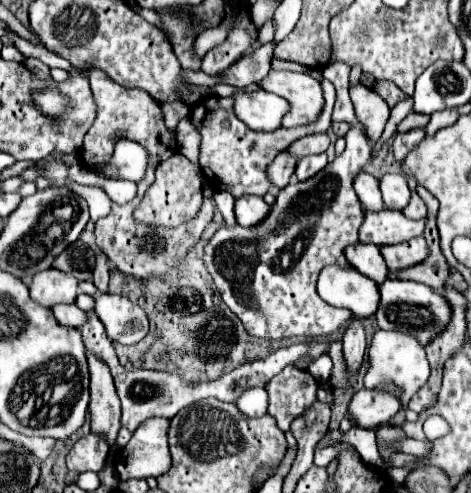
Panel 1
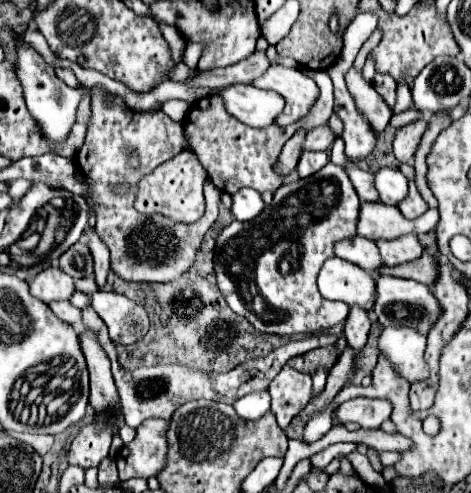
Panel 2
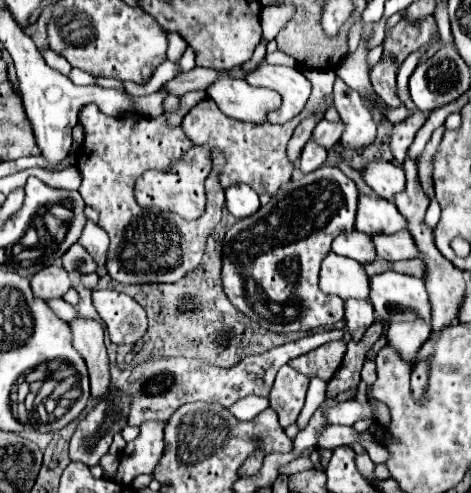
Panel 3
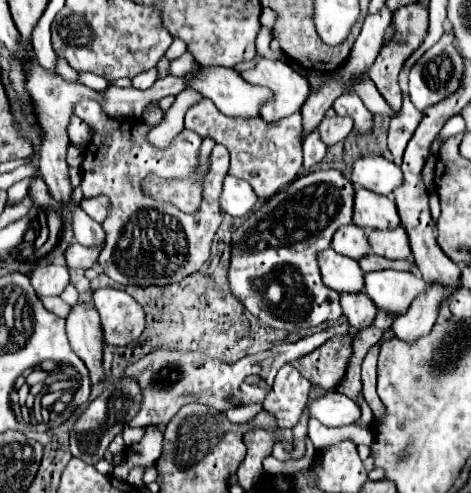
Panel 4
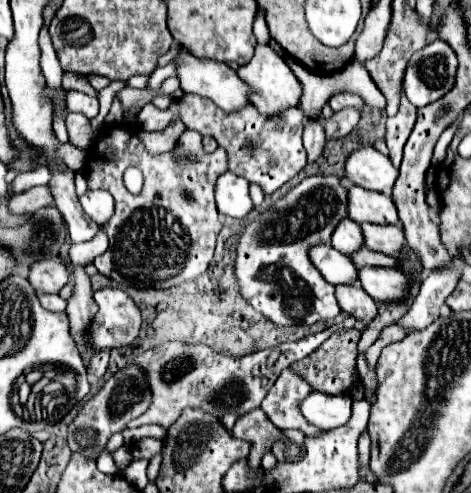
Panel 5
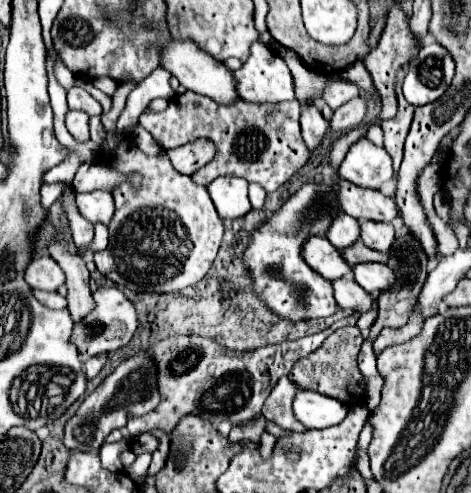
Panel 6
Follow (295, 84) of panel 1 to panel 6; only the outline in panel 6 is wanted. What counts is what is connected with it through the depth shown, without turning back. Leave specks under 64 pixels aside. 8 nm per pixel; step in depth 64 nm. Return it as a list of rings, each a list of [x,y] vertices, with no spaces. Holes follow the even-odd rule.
[[[254,42],[250,48],[250,58],[242,64],[240,70],[234,72],[238,80],[238,94],[240,98],[254,102],[254,104],[278,104],[286,100],[294,100],[294,80],[286,62],[280,58],[276,50],[266,46],[264,42]]]

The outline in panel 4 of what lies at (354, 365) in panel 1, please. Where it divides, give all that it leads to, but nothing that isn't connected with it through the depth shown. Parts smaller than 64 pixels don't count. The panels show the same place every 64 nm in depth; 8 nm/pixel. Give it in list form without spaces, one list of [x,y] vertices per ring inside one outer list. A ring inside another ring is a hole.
[[[348,294],[348,296],[340,296],[340,304],[344,310],[344,316],[348,318],[348,324],[356,330],[364,330],[374,322],[376,316],[376,306],[372,304],[372,300],[368,300],[366,294]]]

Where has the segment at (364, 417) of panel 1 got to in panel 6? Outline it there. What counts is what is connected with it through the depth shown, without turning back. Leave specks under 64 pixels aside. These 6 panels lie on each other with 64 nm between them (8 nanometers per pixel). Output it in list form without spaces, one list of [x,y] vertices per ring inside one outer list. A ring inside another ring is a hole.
[[[302,390],[296,394],[294,414],[306,428],[320,430],[340,424],[348,414],[348,404],[312,390]]]

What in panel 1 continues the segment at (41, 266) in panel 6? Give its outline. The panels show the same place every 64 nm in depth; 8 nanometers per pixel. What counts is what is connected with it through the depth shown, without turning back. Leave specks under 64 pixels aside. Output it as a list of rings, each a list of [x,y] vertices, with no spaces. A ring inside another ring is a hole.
[[[56,268],[34,274],[34,280],[30,284],[30,298],[44,308],[52,308],[56,304],[72,304],[76,296],[78,280]]]

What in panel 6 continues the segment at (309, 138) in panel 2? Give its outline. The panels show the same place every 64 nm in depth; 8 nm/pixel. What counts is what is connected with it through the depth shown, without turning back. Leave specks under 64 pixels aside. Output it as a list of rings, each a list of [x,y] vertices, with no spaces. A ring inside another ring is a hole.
[[[358,96],[356,100],[350,100],[348,104],[340,106],[334,112],[330,120],[330,130],[334,134],[346,134],[362,122],[364,114],[366,114],[366,102],[364,102],[364,96]]]

